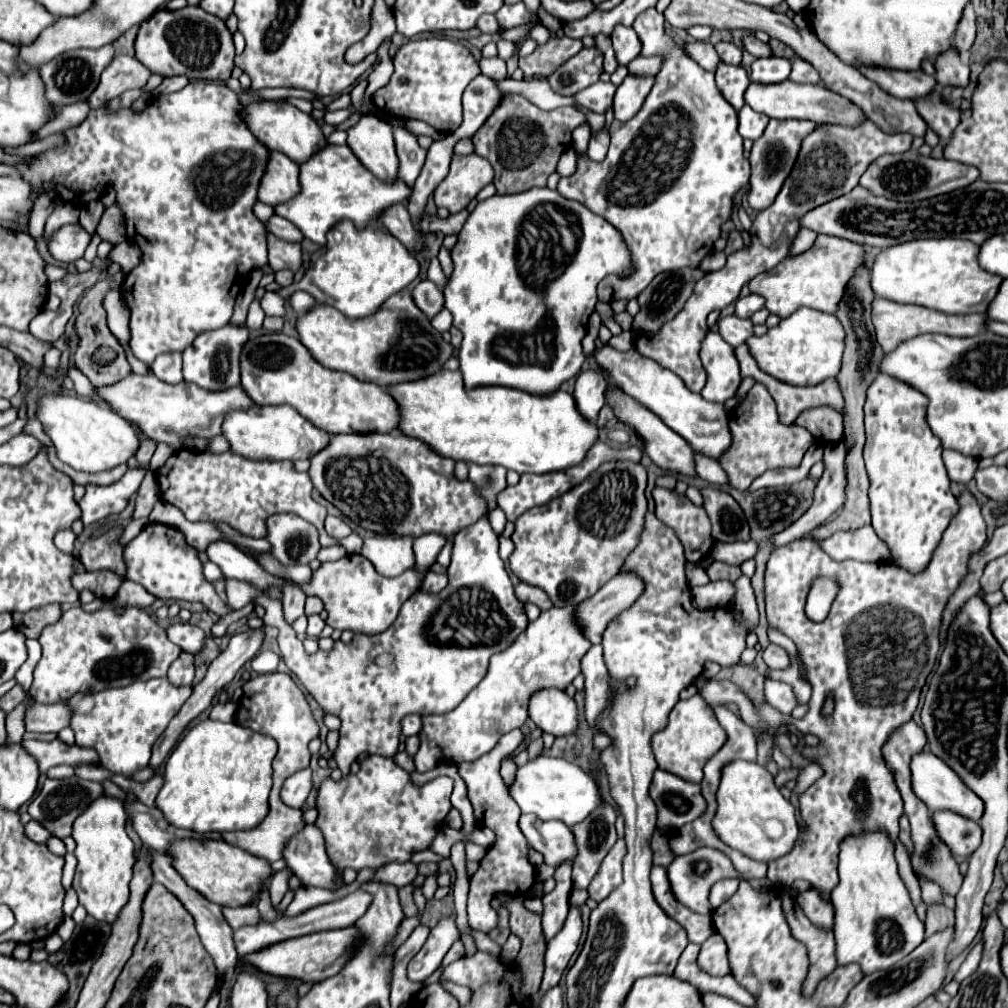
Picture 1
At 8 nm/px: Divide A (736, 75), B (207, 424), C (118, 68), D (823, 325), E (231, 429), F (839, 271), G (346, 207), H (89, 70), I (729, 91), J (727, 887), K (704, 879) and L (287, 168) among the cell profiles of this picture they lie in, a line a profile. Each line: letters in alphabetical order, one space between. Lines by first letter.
A I
B
C
D
E
F
G
H
J
K
L

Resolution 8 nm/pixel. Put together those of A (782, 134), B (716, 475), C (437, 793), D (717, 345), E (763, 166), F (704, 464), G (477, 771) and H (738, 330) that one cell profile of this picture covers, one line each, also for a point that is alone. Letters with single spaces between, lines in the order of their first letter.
A E
B F
C
D
G
H

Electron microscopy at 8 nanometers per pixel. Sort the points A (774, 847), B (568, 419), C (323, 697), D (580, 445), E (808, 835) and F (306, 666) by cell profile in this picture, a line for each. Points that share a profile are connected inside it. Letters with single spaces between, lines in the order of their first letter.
A
B D
C F
E

